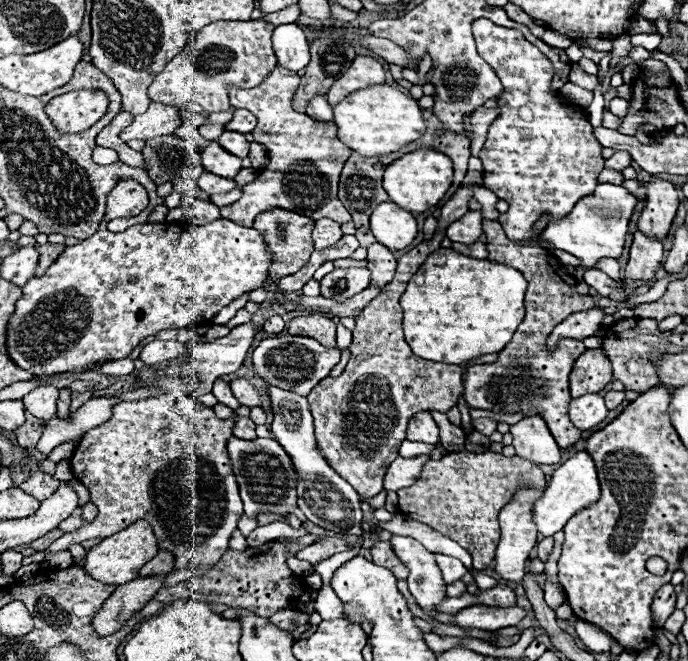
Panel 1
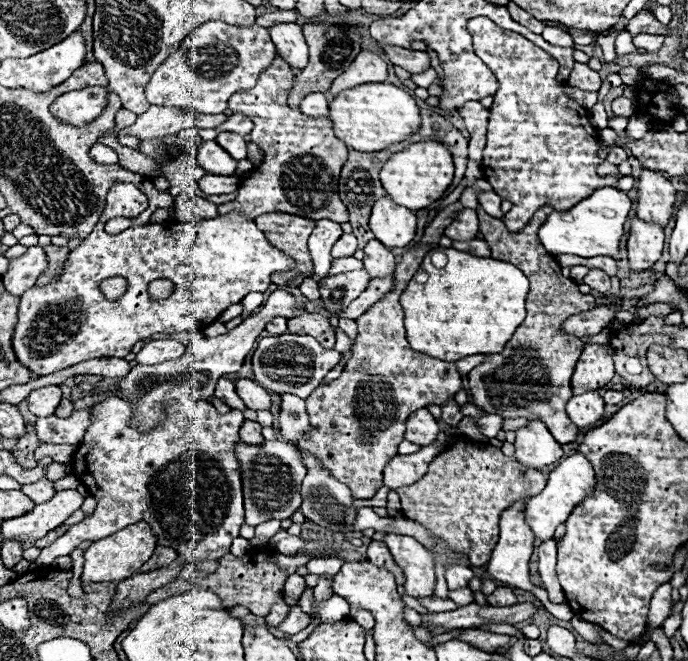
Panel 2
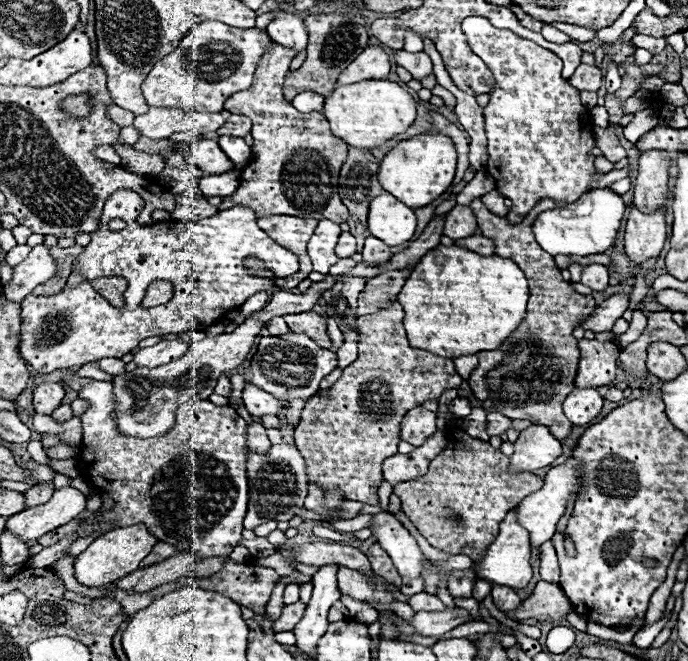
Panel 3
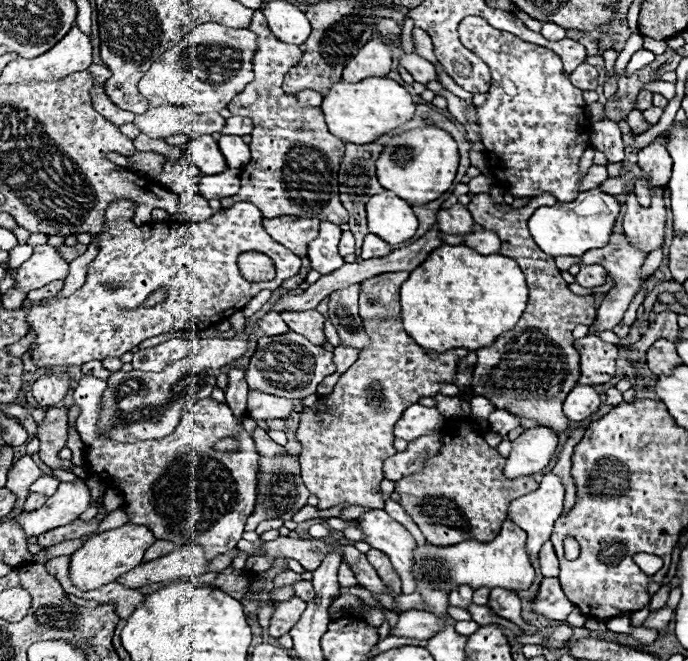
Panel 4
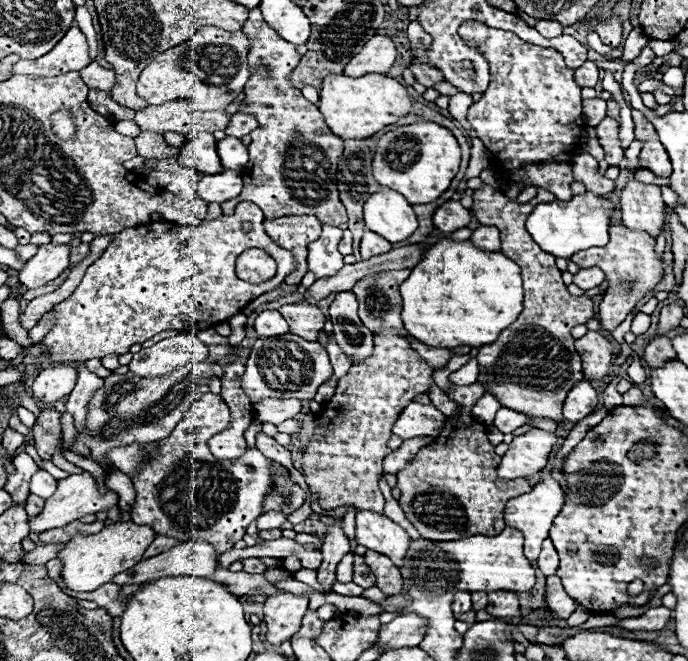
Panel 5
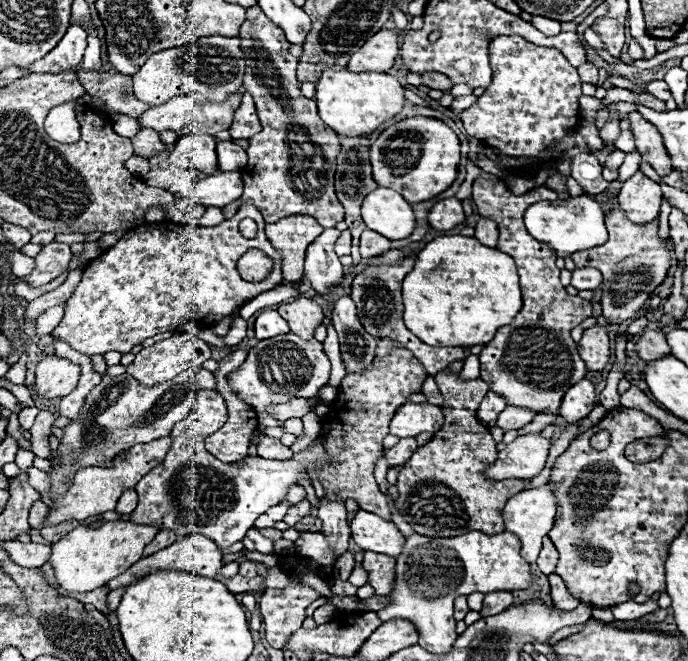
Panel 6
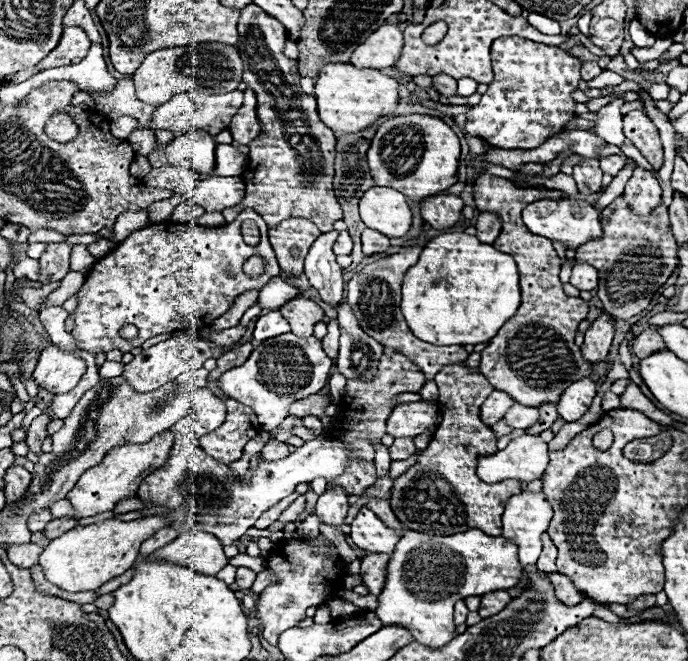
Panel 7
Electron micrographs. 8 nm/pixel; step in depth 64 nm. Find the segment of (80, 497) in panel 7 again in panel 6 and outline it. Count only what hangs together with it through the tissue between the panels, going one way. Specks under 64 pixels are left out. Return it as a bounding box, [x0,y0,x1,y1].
[44,436,170,526]

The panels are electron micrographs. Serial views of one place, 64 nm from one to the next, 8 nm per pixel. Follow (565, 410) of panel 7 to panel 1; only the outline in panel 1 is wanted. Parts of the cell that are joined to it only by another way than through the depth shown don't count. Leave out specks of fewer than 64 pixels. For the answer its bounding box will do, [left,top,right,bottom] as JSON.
[568,392,608,430]

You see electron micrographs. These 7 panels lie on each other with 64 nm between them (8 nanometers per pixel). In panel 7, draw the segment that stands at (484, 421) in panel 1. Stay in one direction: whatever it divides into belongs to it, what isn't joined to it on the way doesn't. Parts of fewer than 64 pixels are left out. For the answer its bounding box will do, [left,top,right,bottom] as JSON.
[504,404,540,428]

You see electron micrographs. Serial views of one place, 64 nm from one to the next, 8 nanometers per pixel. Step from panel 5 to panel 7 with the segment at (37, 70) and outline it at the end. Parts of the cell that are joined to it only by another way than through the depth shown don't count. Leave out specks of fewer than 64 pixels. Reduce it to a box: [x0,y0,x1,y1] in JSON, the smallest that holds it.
[38,26,90,70]

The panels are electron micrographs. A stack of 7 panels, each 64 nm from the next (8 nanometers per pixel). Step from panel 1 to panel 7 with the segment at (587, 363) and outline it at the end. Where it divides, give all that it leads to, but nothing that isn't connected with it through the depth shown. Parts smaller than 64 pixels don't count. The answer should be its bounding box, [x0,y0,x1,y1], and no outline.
[582,312,614,364]

